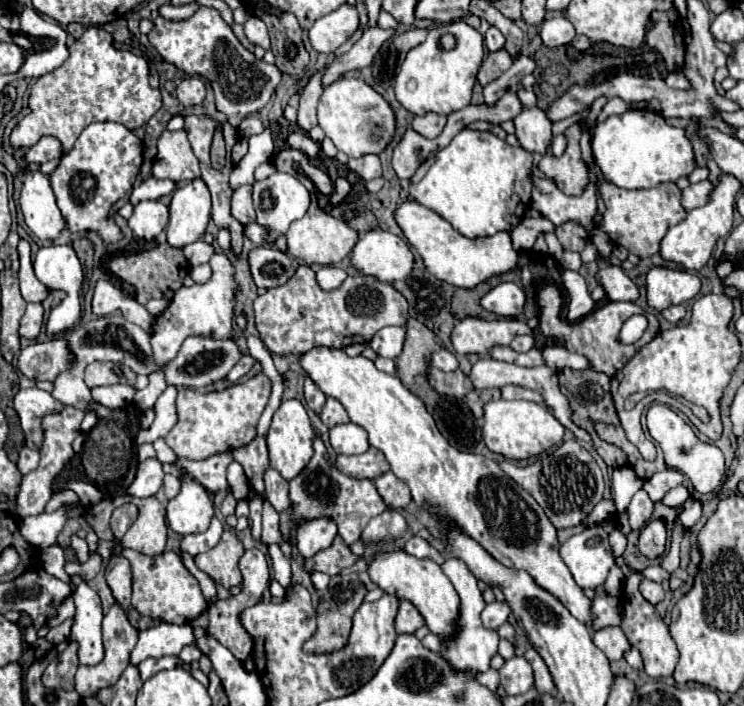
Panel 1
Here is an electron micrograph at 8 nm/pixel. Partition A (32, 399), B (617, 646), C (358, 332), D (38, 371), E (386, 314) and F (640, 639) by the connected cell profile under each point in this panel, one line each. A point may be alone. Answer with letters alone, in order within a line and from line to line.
A
B
C E
D
F

